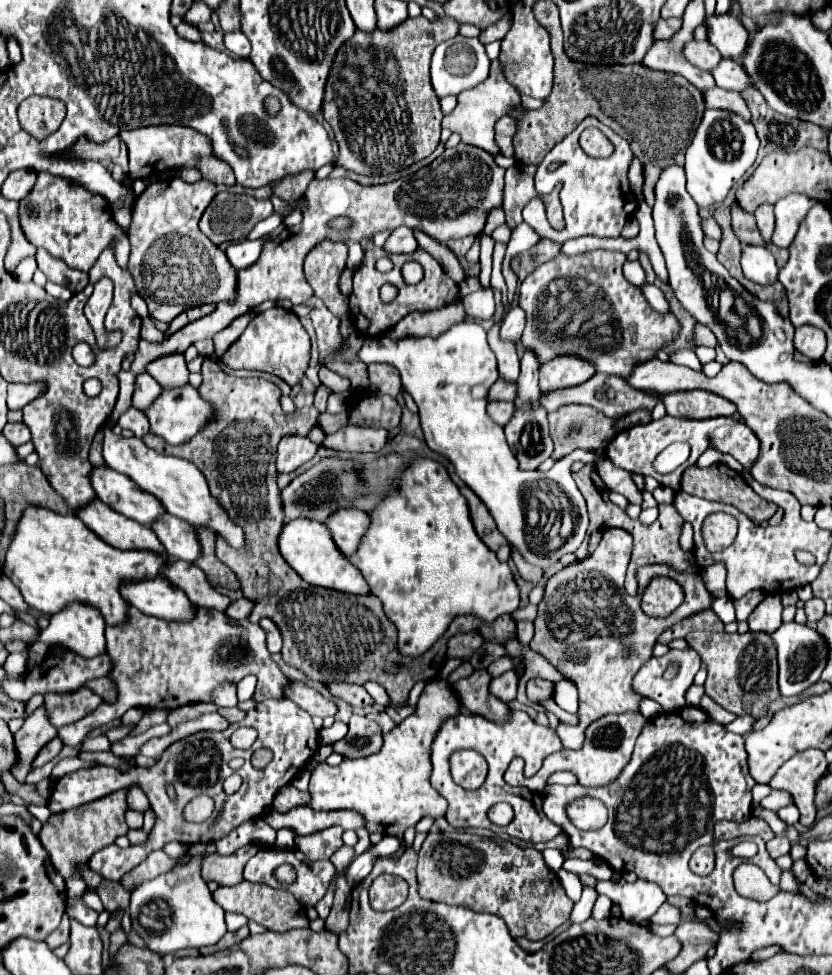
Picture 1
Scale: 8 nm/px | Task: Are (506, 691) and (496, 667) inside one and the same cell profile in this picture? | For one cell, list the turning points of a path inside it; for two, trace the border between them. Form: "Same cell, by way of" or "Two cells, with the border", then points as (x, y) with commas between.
Two cells, with the border (492, 677), (501, 676), (501, 674), (508, 672), (510, 669), (512, 671), (515, 671), (520, 677)

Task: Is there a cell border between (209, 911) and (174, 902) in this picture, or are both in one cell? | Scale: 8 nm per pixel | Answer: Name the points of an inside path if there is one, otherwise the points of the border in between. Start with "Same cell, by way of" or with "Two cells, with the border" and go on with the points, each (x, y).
Same cell, by way of (192, 912)

